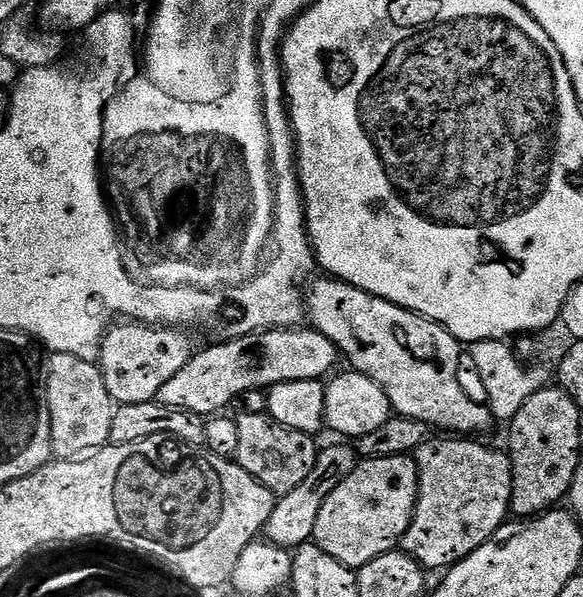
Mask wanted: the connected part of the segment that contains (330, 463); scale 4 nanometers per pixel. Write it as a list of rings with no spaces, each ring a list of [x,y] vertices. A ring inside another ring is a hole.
[[[343,441],[335,442],[339,443],[333,444],[332,447],[324,446],[320,450],[309,477],[305,477],[305,481],[301,481],[301,485],[297,485],[293,493],[278,496],[273,513],[262,530],[266,542],[272,543],[275,547],[294,549],[302,543],[314,540],[317,517],[321,513],[321,505],[325,505],[325,497],[329,497],[329,493],[333,493],[333,489],[337,489],[337,485],[341,485],[341,481],[345,481],[349,473],[353,473],[357,462],[357,451],[354,446]]]

